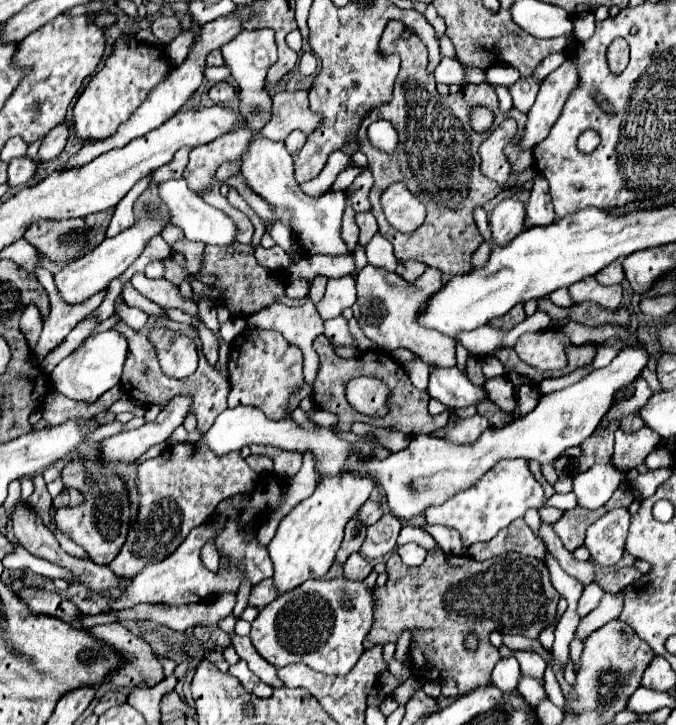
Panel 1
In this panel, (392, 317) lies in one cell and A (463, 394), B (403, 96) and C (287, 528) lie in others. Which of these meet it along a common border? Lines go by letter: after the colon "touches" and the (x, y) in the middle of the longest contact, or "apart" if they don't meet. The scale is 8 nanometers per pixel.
A: touches (444, 367)
B: touches (440, 273)
C: apart

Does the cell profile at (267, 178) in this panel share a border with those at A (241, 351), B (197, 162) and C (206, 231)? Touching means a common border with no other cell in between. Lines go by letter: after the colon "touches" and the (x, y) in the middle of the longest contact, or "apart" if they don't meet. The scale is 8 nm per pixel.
A: apart
B: touches (246, 147)
C: apart

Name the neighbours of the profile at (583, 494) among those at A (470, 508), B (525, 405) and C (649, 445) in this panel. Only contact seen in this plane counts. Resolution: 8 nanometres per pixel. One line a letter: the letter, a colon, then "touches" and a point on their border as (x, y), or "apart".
A: touches (576, 496)
B: apart
C: touches (618, 466)

